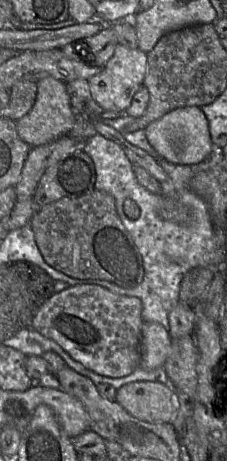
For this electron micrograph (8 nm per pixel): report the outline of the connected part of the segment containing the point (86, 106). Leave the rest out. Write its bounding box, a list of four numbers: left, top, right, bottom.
[66,79,125,119]

